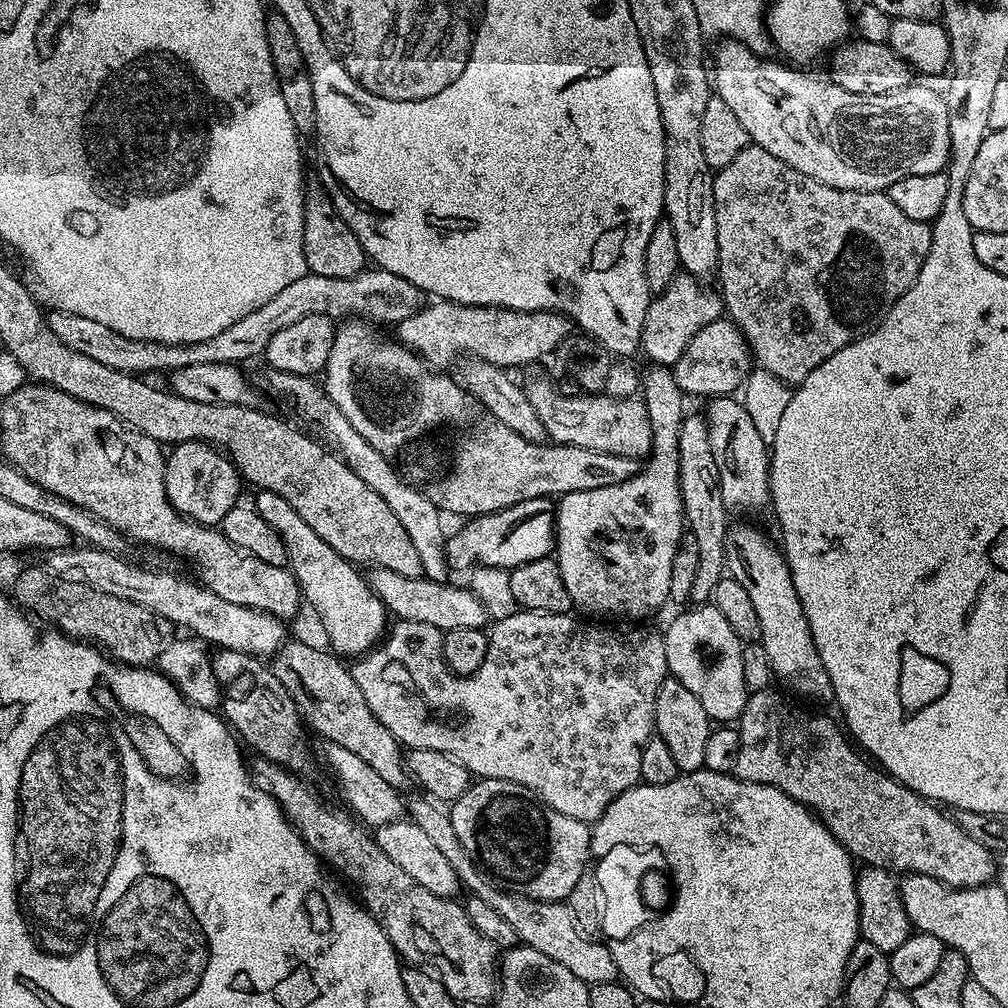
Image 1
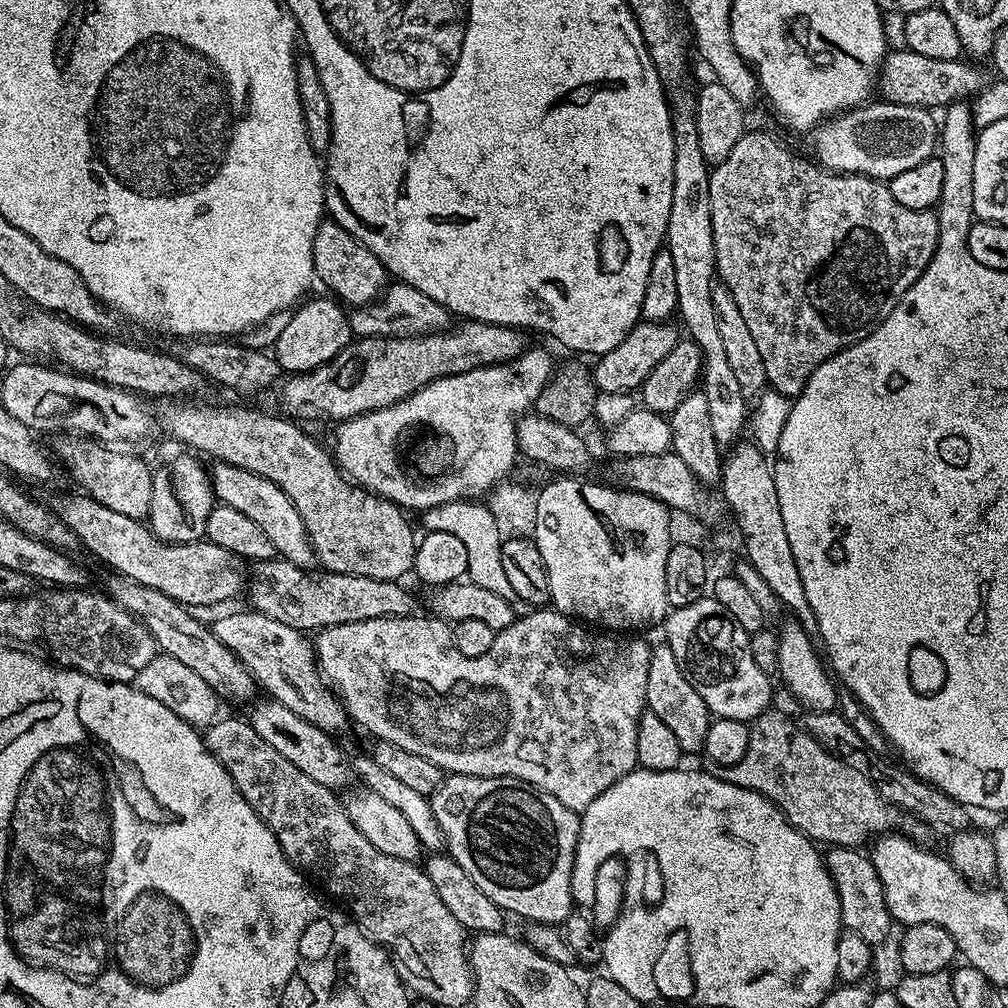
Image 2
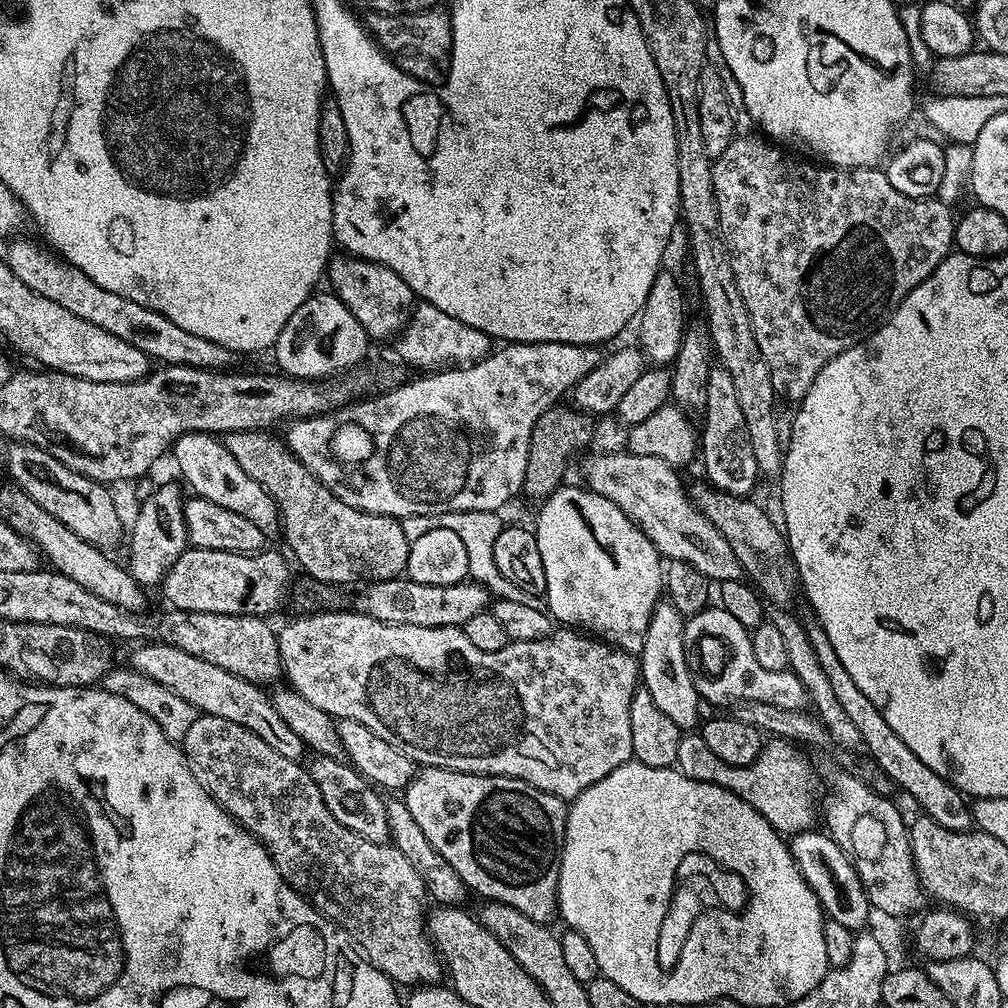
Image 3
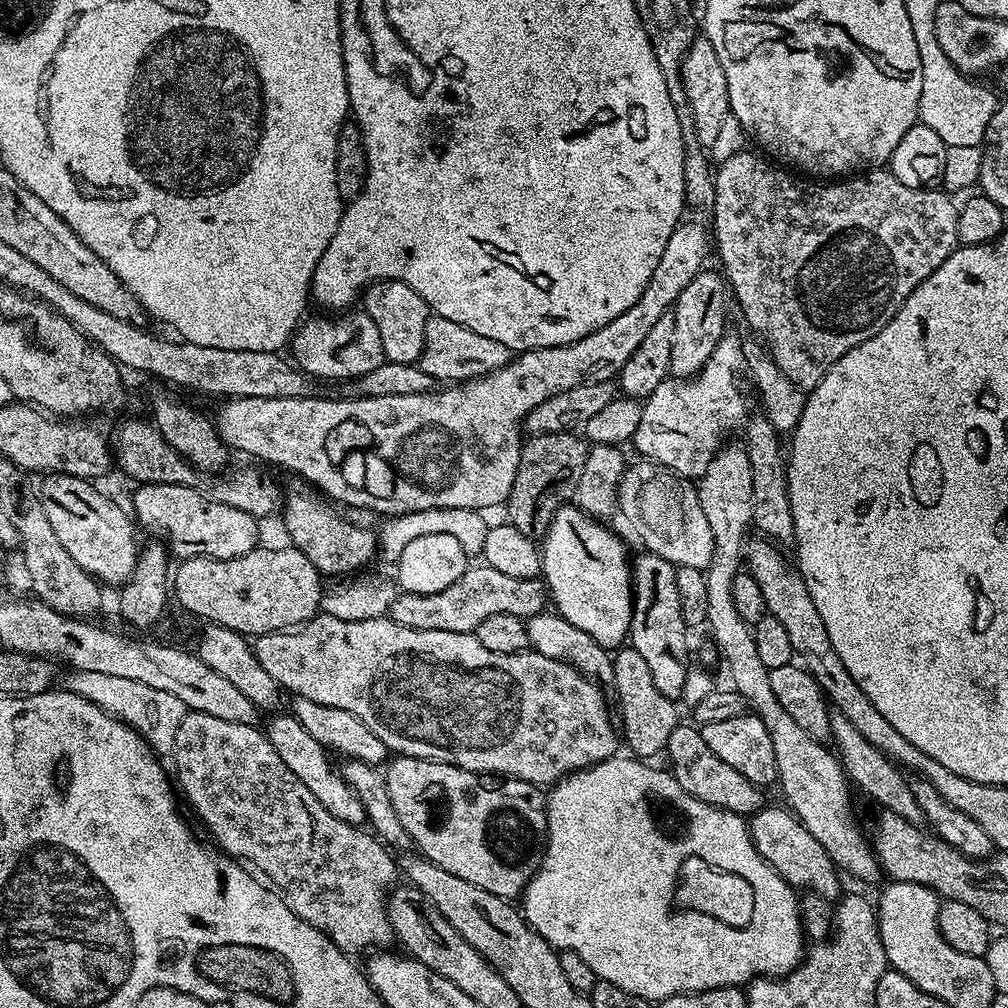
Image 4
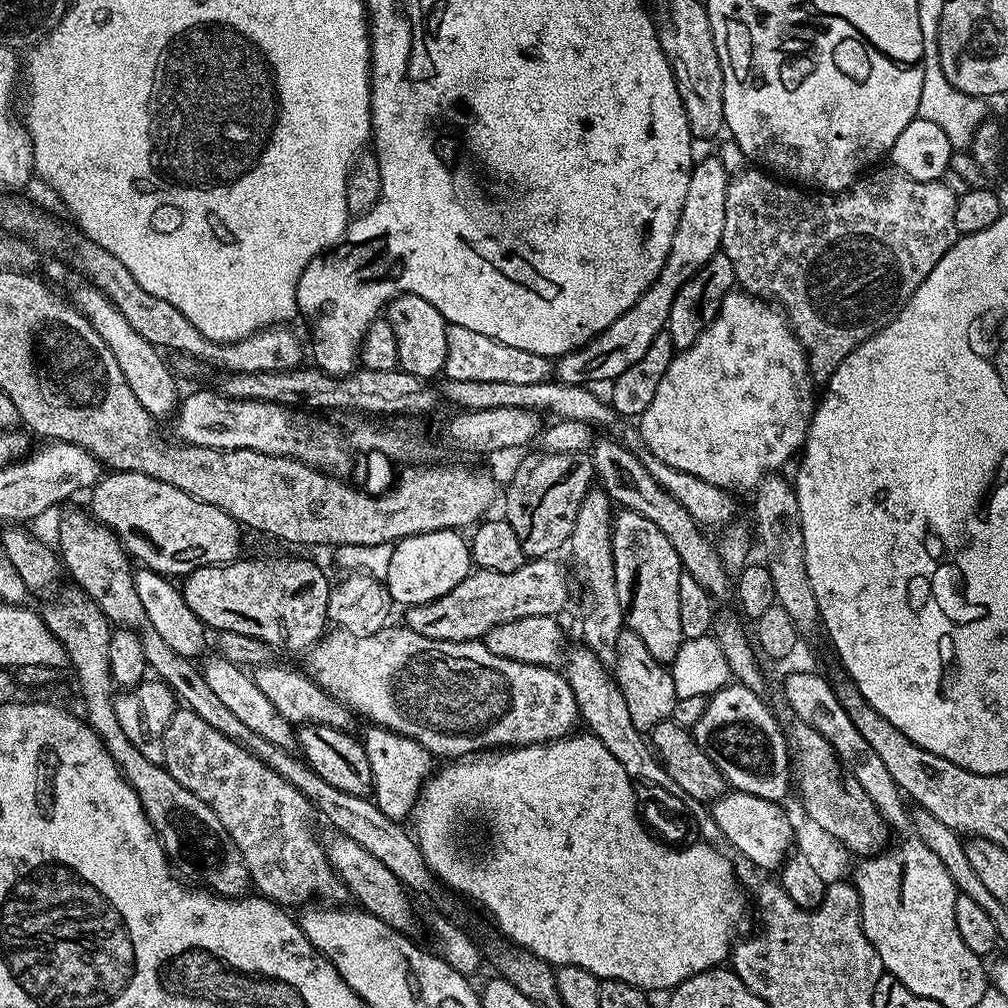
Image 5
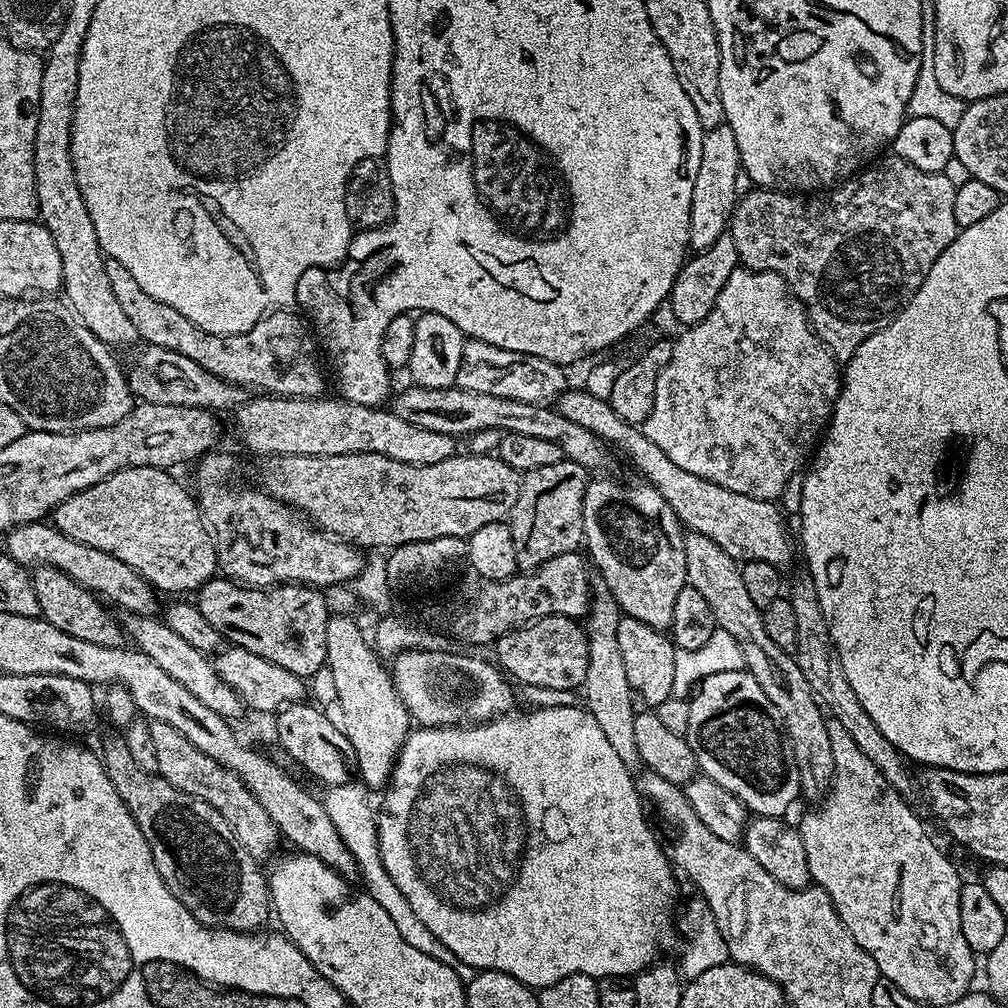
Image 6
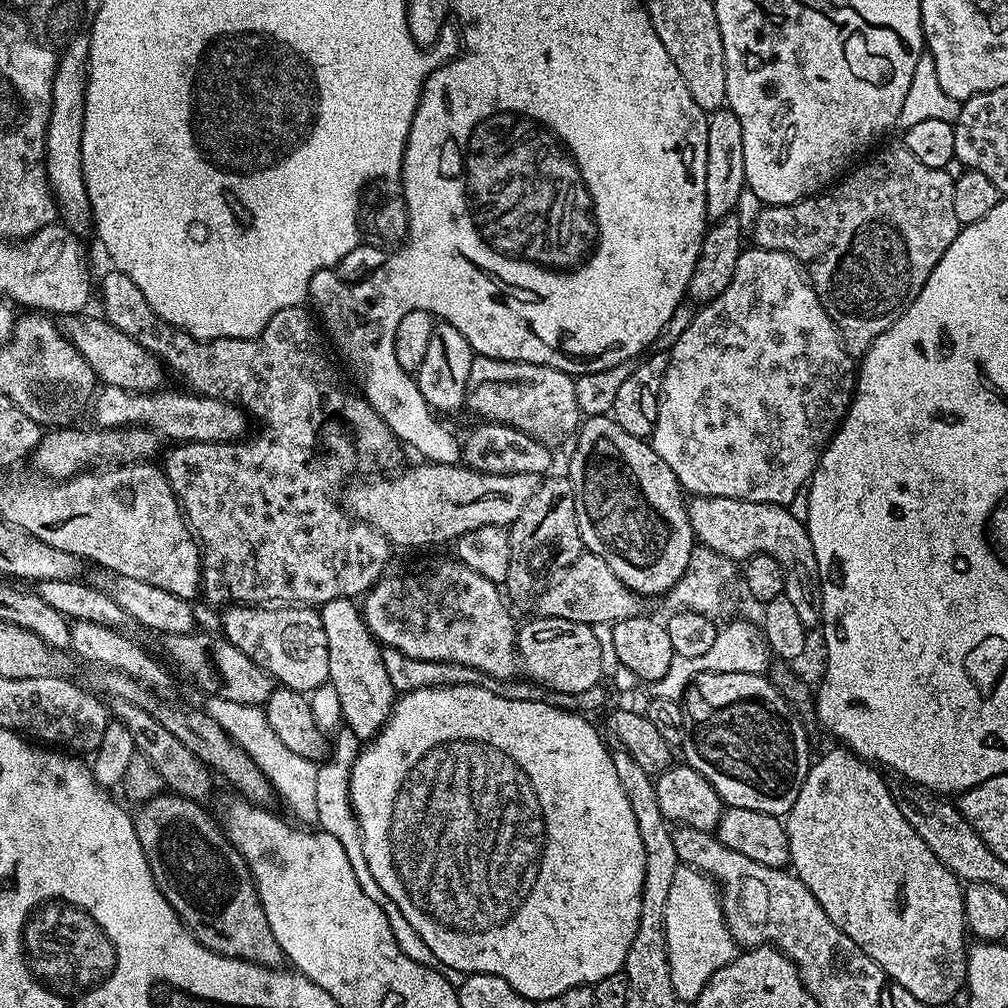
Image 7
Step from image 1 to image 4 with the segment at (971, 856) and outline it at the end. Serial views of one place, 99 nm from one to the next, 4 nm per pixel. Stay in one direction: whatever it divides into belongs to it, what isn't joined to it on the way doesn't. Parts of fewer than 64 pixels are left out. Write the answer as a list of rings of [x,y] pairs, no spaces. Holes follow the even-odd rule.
[[[677,723],[674,734],[670,734],[670,742],[666,749],[666,757],[668,756],[669,762],[672,763],[670,771],[678,786],[682,786],[682,790],[696,800],[715,808],[737,812],[745,818],[765,807],[766,800],[760,793],[763,791],[757,785],[751,784],[742,774],[738,774],[734,766],[726,766],[726,762],[722,762],[722,758],[718,758],[718,754],[714,754],[714,750],[706,746],[706,738],[702,738],[700,728],[688,724]]]

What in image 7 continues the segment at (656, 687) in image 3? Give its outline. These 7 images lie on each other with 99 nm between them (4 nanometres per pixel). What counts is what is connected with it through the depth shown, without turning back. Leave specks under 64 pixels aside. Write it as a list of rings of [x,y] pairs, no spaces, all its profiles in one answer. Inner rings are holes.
[[[611,415],[587,417],[579,425],[575,440],[566,475],[574,490],[578,534],[585,549],[598,554],[598,558],[602,558],[602,562],[606,562],[606,566],[610,566],[610,570],[614,570],[620,581],[637,596],[663,597],[682,578],[694,547],[686,493],[674,470],[658,458],[647,439],[626,434]]]

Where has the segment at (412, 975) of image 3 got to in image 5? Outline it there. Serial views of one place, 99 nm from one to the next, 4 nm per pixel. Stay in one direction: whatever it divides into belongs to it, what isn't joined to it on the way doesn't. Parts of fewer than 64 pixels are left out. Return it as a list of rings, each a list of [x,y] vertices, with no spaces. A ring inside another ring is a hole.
[[[180,706],[170,718],[170,726],[166,726],[164,735],[166,754],[162,767],[174,778],[174,782],[182,782],[190,794],[202,798],[214,814],[218,814],[218,822],[226,826],[226,834],[238,846],[242,858],[248,867],[248,879],[254,885],[255,891],[266,900],[274,900],[281,906],[300,904],[304,906],[317,892],[324,902],[340,902],[345,899],[344,884],[328,864],[328,856],[324,853],[321,841],[316,841],[316,832],[312,829],[314,806],[296,787],[282,774],[270,770],[266,762],[262,762],[252,752],[248,752],[226,734],[219,733],[209,723],[204,722],[191,709]]]

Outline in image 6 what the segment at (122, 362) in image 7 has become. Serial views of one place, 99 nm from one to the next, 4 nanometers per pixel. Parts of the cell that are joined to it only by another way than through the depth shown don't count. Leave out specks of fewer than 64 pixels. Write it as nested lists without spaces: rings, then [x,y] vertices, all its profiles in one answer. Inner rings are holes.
[[[140,346],[135,349],[136,361],[132,364],[132,372],[127,373],[128,389],[137,401],[158,406],[190,406],[206,408],[217,414],[227,410],[235,410],[240,404],[250,399],[249,389],[219,380],[208,370],[202,370],[198,362],[186,358],[186,354],[178,354],[174,350],[166,350],[166,346]]]

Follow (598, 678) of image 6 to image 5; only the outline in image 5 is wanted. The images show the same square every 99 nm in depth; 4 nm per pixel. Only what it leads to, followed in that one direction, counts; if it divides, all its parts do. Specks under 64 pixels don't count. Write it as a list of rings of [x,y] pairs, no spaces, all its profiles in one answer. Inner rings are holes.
[[[589,490],[580,503],[570,541],[572,560],[576,563],[574,576],[575,579],[576,576],[580,579],[580,584],[584,587],[584,617],[580,620],[580,632],[584,635],[582,644],[583,647],[589,648],[605,666],[615,665],[618,634],[626,628],[624,606],[618,598],[618,590],[614,582],[613,515],[614,504],[609,500],[608,493],[603,490]]]

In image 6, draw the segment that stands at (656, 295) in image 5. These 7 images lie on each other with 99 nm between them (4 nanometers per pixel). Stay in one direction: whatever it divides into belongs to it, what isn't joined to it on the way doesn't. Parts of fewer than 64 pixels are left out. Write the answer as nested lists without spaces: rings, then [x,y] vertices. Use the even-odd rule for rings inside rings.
[[[727,122],[707,129],[702,138],[702,163],[694,181],[694,198],[690,202],[690,248],[693,253],[706,250],[729,231],[732,212],[738,203],[734,185],[742,170],[738,141]]]

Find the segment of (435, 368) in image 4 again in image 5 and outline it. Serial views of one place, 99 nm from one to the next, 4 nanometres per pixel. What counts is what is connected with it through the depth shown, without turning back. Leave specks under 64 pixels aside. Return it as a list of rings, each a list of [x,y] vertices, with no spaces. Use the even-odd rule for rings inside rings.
[[[448,325],[445,377],[471,382],[542,383],[553,372],[553,361],[547,356],[530,354],[530,350],[517,350],[515,346],[502,346],[502,342],[494,342],[494,338],[486,338],[486,334],[478,334],[475,330],[466,330],[466,326]]]

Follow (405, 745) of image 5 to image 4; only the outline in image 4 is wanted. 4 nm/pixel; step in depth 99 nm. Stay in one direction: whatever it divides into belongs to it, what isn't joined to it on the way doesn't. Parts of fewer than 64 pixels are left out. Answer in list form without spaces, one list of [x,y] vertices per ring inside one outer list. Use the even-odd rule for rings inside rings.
[[[397,755],[387,761],[384,781],[390,790],[390,802],[394,802],[394,811],[398,814],[398,822],[402,822],[402,826],[406,826],[409,841],[414,848],[416,844],[415,851],[430,862],[442,866],[442,870],[450,870],[450,874],[458,874],[458,878],[466,878],[466,882],[474,882],[474,886],[482,886],[482,890],[490,890],[490,894],[516,898],[523,893],[533,876],[536,875],[536,871],[540,869],[540,861],[544,859],[544,850],[548,839],[548,813],[545,793],[537,785],[525,780],[493,778],[491,775],[471,772],[453,764],[443,764],[437,760],[419,760],[413,756],[402,755]]]

